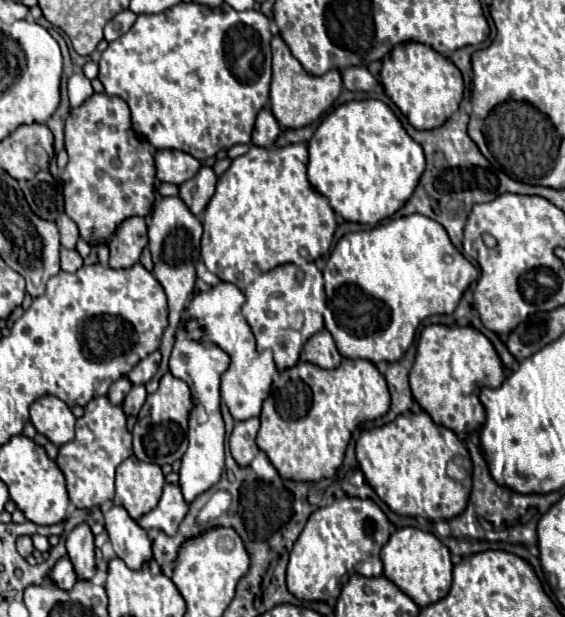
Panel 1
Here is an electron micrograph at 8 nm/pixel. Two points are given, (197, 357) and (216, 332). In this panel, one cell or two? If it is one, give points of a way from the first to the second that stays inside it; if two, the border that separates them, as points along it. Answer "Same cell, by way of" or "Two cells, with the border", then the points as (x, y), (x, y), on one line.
Two cells, with the border (185, 319), (186, 328), (192, 339), (208, 340), (215, 343), (231, 357), (230, 367), (228, 367), (228, 370), (221, 378), (222, 401)

